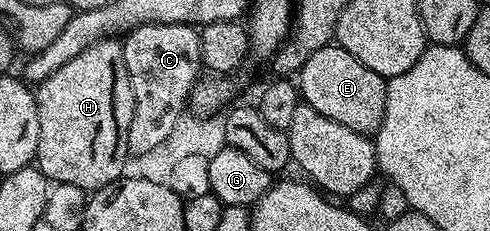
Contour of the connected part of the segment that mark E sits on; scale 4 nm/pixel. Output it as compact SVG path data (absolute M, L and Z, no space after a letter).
M332 43L321 47L321 51L313 51L297 74L297 84L302 100L321 111L321 115L358 133L379 132L385 115L387 81L377 71L369 71L365 63L353 59L340 45Z

